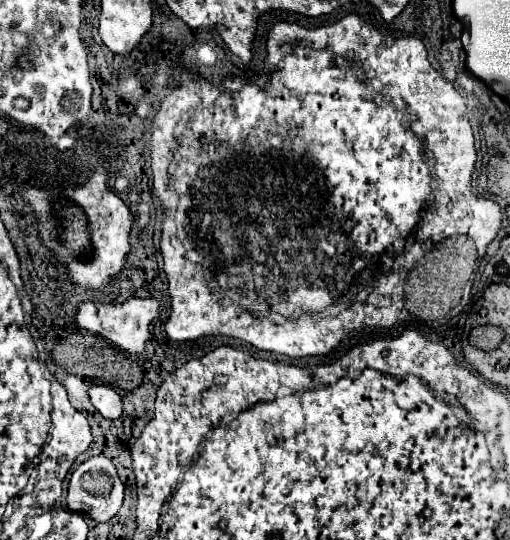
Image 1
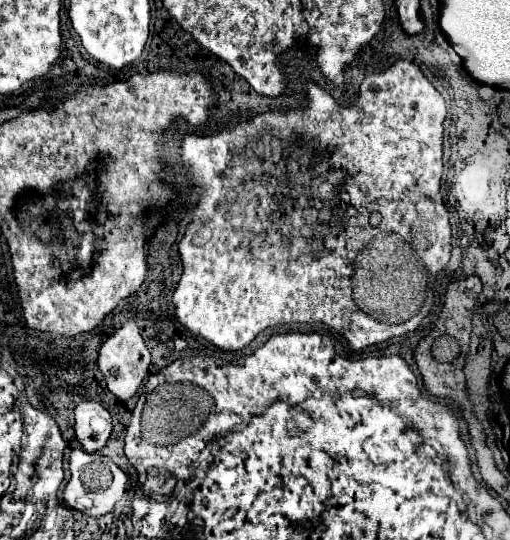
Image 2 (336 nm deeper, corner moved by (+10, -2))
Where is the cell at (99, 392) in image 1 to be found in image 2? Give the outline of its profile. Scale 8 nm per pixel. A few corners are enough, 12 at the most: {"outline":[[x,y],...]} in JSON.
{"outline":[[95,400],[75,406],[75,436],[83,450],[101,450],[111,414]]}

